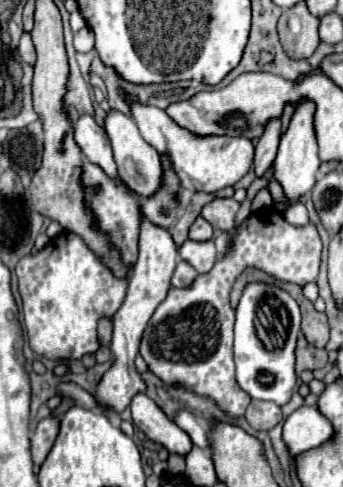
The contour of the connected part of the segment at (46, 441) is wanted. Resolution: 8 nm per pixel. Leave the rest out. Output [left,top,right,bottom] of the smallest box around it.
[31,417,59,465]

